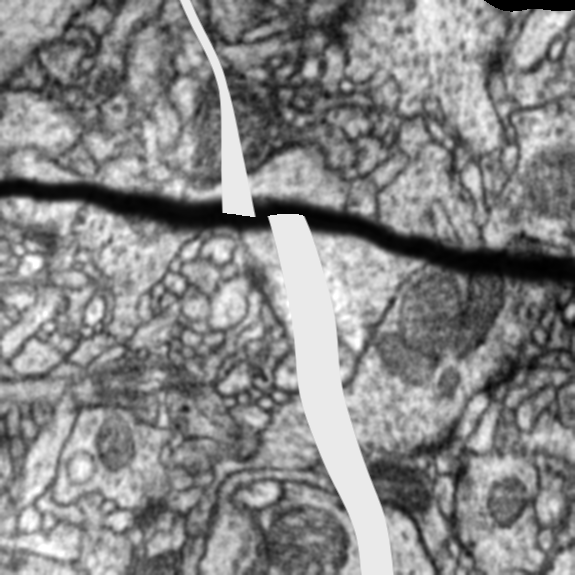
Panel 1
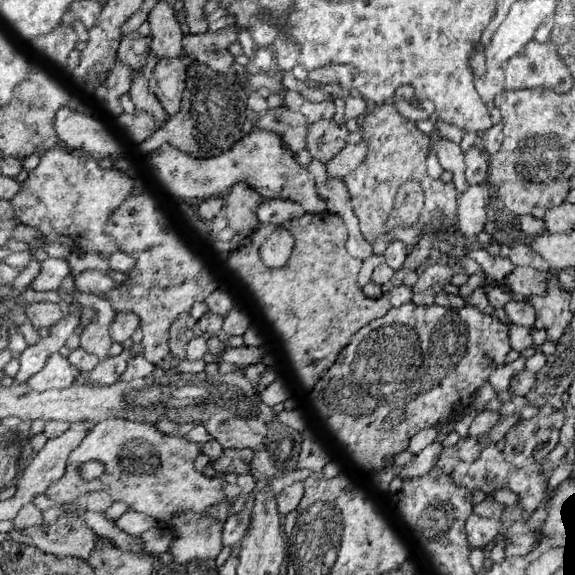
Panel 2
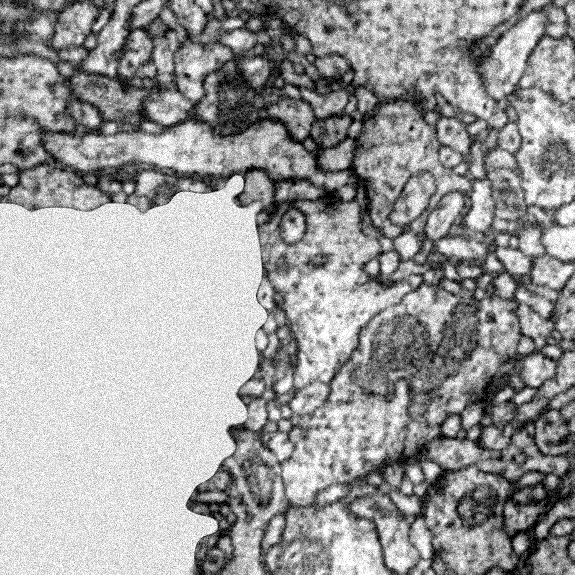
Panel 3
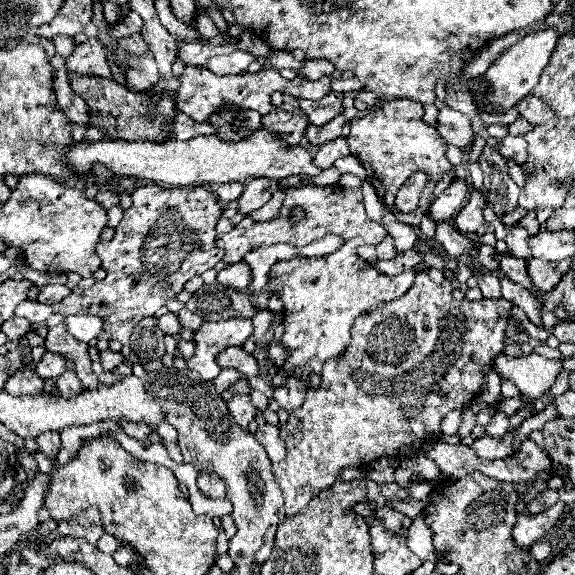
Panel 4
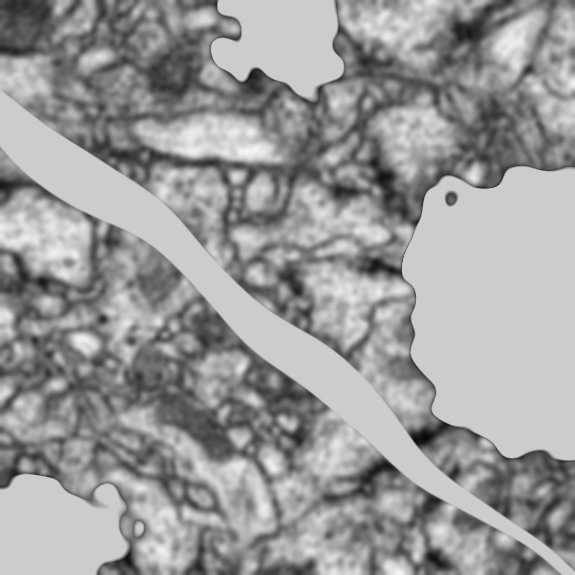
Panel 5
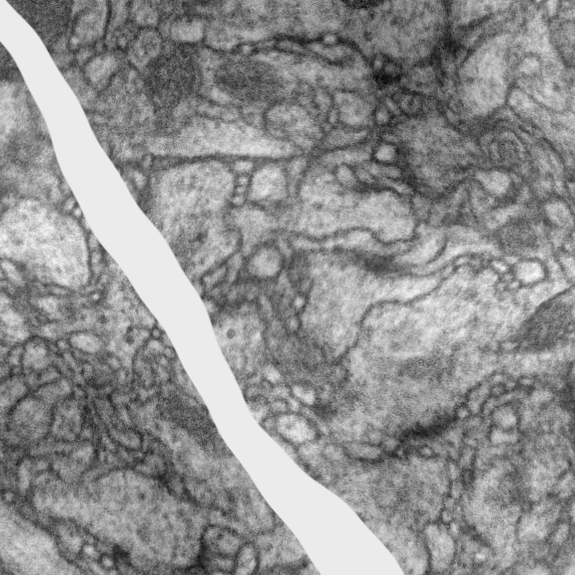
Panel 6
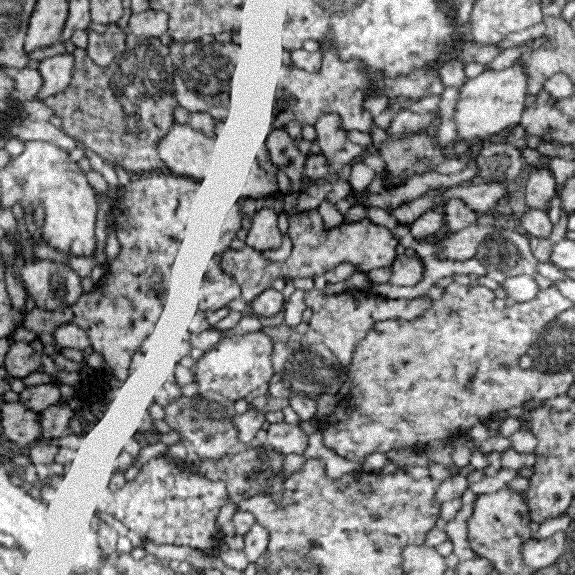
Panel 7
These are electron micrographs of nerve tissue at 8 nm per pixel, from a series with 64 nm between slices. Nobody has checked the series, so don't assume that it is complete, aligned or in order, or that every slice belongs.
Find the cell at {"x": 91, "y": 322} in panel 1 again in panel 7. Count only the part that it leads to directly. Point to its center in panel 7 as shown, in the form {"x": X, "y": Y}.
{"x": 68, "y": 337}

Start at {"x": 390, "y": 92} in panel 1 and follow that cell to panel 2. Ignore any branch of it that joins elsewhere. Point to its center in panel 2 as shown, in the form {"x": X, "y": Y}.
{"x": 335, "y": 73}

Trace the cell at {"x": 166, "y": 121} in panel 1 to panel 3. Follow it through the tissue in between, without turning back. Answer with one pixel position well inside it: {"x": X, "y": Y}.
{"x": 165, "y": 46}

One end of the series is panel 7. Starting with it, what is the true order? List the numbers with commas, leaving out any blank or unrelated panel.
7, 6, 5, 4, 3, 2, 1

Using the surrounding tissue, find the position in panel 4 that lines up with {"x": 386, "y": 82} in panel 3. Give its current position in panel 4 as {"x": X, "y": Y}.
{"x": 380, "y": 80}

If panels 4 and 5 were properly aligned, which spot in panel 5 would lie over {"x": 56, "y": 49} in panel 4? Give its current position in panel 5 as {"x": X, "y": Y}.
{"x": 68, "y": 50}

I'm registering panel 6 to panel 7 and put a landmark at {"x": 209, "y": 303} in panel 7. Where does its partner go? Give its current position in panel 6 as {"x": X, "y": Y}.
{"x": 206, "y": 266}

